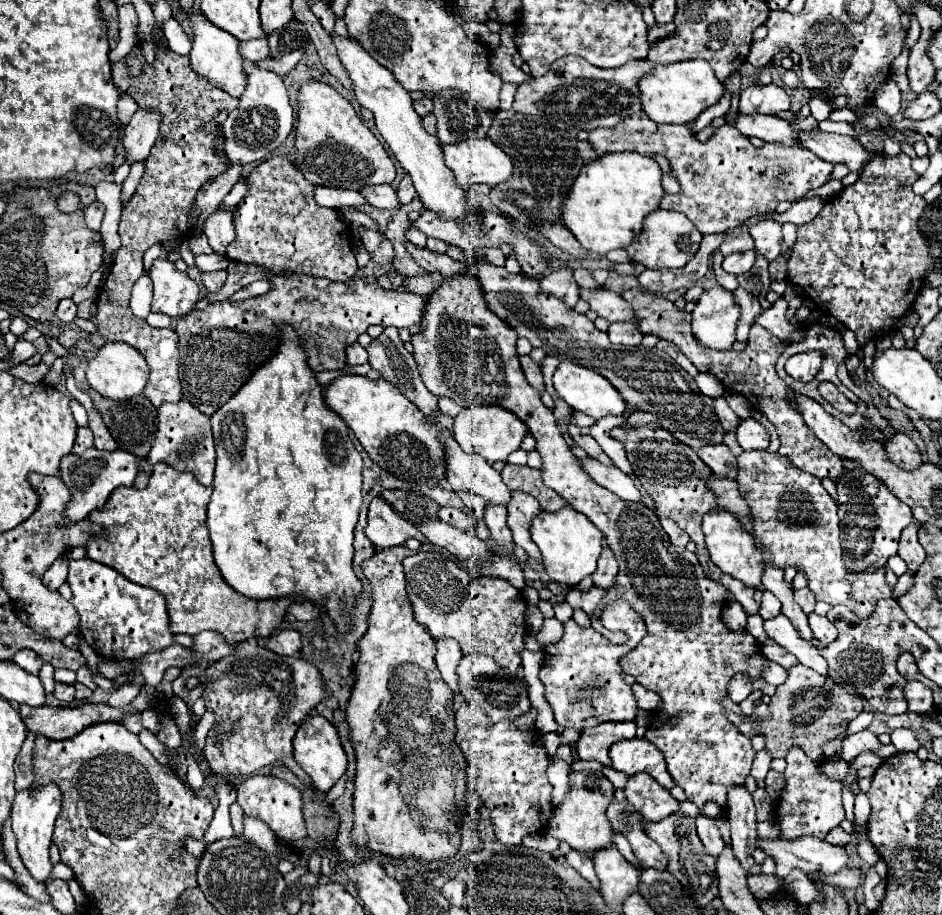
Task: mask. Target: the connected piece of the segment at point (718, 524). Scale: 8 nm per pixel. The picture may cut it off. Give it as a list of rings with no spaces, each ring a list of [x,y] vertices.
[[[730,512],[705,514],[702,520],[702,531],[712,562],[724,574],[730,574],[732,578],[736,578],[736,580],[744,582],[746,586],[758,590],[758,586],[762,584],[762,574],[764,574],[762,552],[756,548],[754,536],[750,532],[744,532],[744,526],[740,524],[740,520],[736,520],[736,516],[732,516]]]

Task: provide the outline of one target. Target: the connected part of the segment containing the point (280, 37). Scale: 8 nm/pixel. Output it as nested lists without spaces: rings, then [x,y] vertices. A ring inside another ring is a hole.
[[[292,20],[288,22],[284,28],[278,28],[276,32],[272,32],[268,36],[270,42],[270,58],[258,62],[262,68],[272,70],[280,76],[288,74],[298,60],[304,56],[306,46],[308,46],[308,32],[304,30],[304,24],[300,24],[300,20]]]

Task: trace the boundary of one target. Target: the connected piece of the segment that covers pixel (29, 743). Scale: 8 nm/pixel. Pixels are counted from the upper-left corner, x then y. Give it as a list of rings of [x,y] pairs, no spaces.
[[[28,732],[22,750],[16,758],[16,790],[26,790],[34,780],[34,768],[32,768],[32,752],[34,752],[34,740],[36,734]]]

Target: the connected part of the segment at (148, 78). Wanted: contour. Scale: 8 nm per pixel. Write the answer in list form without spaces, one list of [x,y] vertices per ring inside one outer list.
[[[154,38],[154,64],[144,60],[142,48],[136,48],[136,56],[144,62],[144,72],[140,76],[128,76],[128,66],[124,60],[112,64],[114,84],[130,94],[140,108],[150,108],[162,112],[162,128],[160,138],[152,146],[150,156],[146,158],[146,172],[134,192],[134,196],[126,202],[120,218],[118,236],[122,240],[120,250],[114,256],[110,274],[100,288],[98,294],[98,310],[90,318],[90,322],[98,328],[98,334],[104,342],[126,342],[134,346],[150,366],[148,386],[144,390],[146,398],[158,408],[164,402],[182,400],[180,378],[178,378],[178,336],[174,330],[152,328],[146,320],[140,320],[130,310],[130,292],[134,282],[144,274],[142,256],[154,244],[162,244],[166,240],[180,240],[186,232],[192,232],[192,204],[196,200],[196,192],[208,180],[222,174],[230,160],[224,162],[216,154],[216,140],[224,138],[222,126],[216,122],[218,112],[232,112],[236,108],[238,98],[228,96],[224,90],[218,90],[214,84],[208,84],[204,76],[196,76],[192,66],[188,64],[188,56],[180,56],[168,48],[168,42],[162,44]]]

